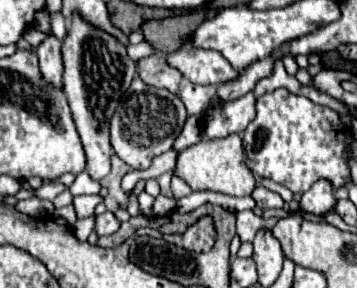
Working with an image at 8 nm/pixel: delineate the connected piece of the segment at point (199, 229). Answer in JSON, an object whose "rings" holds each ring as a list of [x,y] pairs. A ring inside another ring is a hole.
{"rings":[[[207,216],[201,218],[197,224],[181,234],[181,240],[187,240],[187,248],[197,248],[195,252],[207,252],[215,242],[215,230],[211,220],[207,220]]]}

